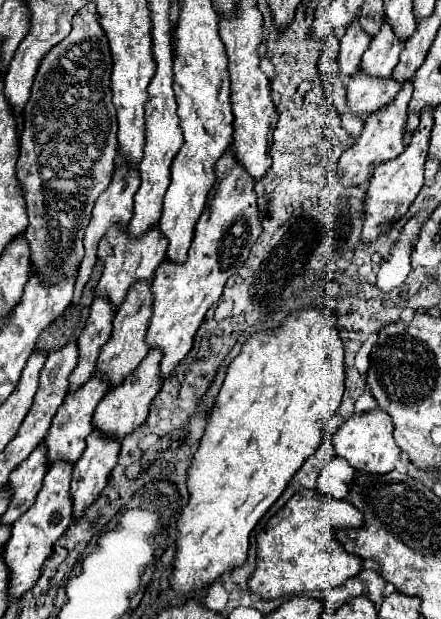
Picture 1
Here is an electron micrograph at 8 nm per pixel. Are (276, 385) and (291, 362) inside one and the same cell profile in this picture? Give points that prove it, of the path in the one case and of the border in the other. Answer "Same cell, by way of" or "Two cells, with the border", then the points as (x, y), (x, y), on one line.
Same cell, by way of (287, 376)

